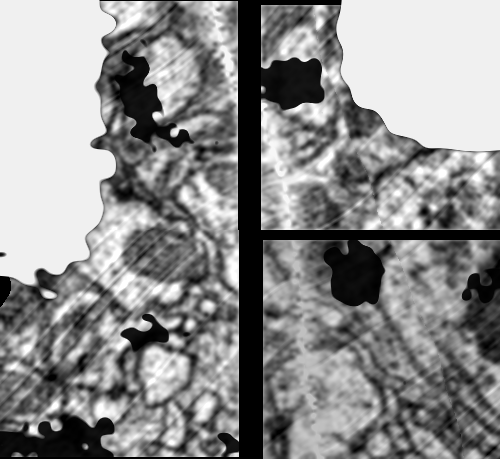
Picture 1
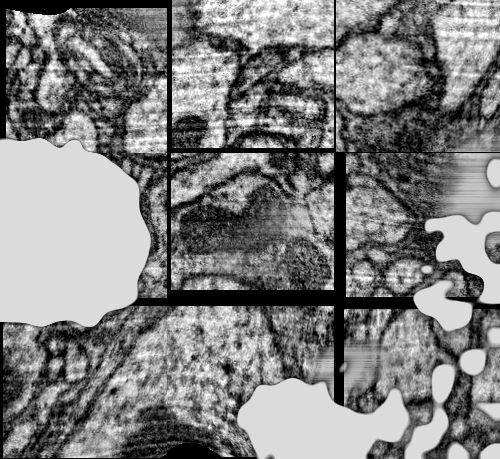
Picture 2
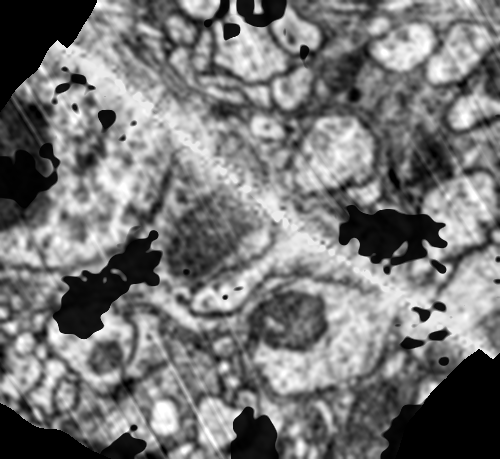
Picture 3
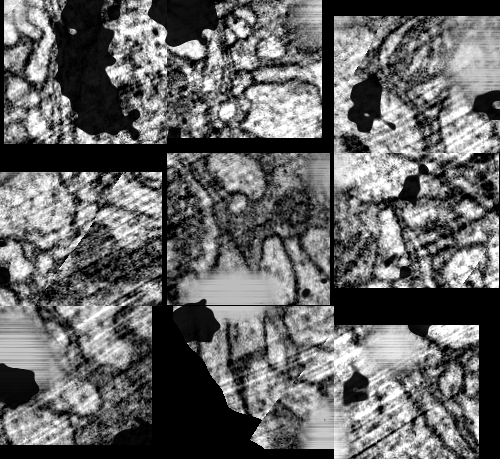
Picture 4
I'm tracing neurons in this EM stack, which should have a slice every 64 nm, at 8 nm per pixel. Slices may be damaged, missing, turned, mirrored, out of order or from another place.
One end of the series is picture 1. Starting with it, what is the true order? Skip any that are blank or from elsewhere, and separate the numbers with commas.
1, 3, 2, 4

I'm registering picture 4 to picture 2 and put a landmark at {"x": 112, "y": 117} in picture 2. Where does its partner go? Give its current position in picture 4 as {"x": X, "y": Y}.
{"x": 420, "y": 107}

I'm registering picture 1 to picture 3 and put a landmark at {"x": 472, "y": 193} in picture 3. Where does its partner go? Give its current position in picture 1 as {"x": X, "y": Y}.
{"x": 166, "y": 63}

